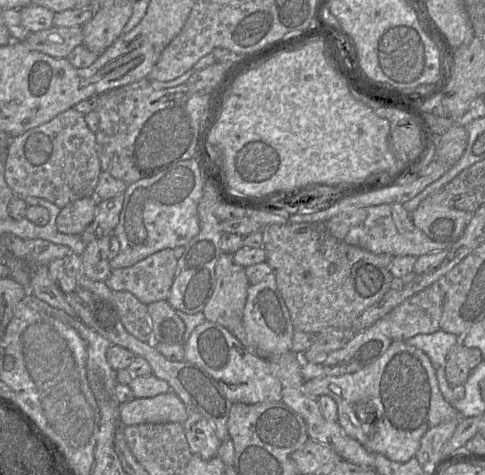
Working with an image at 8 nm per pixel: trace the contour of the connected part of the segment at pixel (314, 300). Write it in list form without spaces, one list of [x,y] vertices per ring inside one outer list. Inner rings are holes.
[[[326,222],[271,224],[263,227],[262,232],[266,262],[273,269],[295,330],[320,333],[327,328],[351,328],[354,320],[392,287],[394,276],[390,265],[393,255],[376,254],[347,244],[331,235]]]

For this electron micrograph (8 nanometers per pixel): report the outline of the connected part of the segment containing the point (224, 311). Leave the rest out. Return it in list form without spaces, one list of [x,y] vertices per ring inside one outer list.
[[[222,253],[215,267],[213,294],[203,309],[208,321],[218,323],[232,332],[243,325],[243,313],[251,285],[245,268],[236,264],[232,255]]]

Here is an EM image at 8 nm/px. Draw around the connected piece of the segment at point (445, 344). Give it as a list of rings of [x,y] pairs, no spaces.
[[[440,329],[432,334],[418,334],[405,342],[423,351],[434,367],[444,367],[446,356],[459,343],[459,337]]]

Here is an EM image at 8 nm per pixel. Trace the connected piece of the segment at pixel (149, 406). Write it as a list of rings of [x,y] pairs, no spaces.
[[[173,392],[149,398],[135,398],[120,405],[122,426],[146,423],[180,423],[188,418],[188,408]]]

